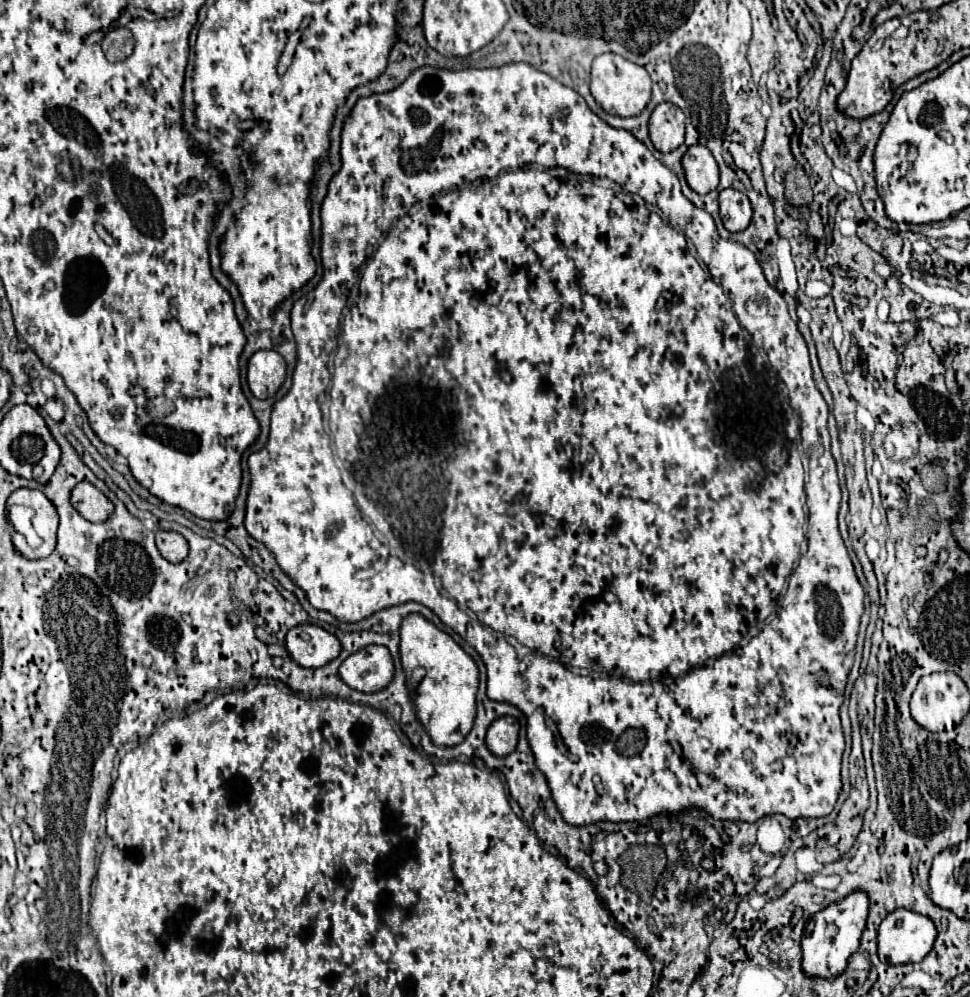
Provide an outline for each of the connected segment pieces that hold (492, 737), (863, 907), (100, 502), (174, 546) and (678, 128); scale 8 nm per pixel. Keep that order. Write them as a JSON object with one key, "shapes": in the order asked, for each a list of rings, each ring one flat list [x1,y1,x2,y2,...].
{"shapes":[[[503,717,491,723,491,727,487,729,485,745,493,755,505,757,515,751,517,735,519,735,519,723,513,717]],[[851,893,845,899,815,913,807,923,805,937,801,941,801,969,807,977,839,977,847,969,849,957,859,949,859,937,867,921,869,899,865,893]],[[81,481,73,487,71,505,79,511,79,515,93,523,99,523,111,515,111,503,107,503,107,497,87,481]],[[157,531,155,539,157,539,159,553,169,563,181,563,187,557,187,553,189,553,189,545,187,545,187,541,179,533,173,533,173,531]],[[673,103,655,107,649,119,649,135,657,151,669,153,685,141,685,115]]]}

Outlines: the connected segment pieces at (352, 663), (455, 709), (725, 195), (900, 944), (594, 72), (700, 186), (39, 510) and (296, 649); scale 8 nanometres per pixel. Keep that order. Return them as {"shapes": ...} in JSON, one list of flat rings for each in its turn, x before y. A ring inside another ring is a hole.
{"shapes":[[[369,645,353,653,339,667,341,681,361,693,381,691,391,681,391,675,393,661,383,645]],[[407,615,401,623,401,665,411,677,415,667,425,669,425,677,413,689,413,703,417,721,425,727,431,741,439,747,459,745,471,731,475,721,475,695,479,683,479,671,475,661,441,629,437,629,423,615]],[[725,189,719,195,719,209,721,209,721,219,727,231,731,233,739,233,745,231,751,223,751,203,749,197,741,191,735,189]],[[895,909,879,927,879,959,891,965,923,961,937,937,935,923,909,909]],[[603,53,595,57,591,67,591,95,607,113,617,117,635,117,651,99,651,77,643,71,643,67,623,59,621,55]],[[693,145,683,155,683,169,689,187,699,193,707,195,717,189,719,185,719,167,711,151,703,145]],[[17,489,9,495,7,499,7,507,11,505,27,505,35,511,33,515,33,527,37,531,37,535,43,539,43,545,37,549,27,547,25,539,21,535,13,535,13,545,15,549,25,557,25,559,43,559,49,557,55,549,57,543,57,525,59,525,59,515,53,507,53,503,37,489]],[[297,625,285,635,285,649,297,665,317,669,339,655,341,643,317,625]]]}

